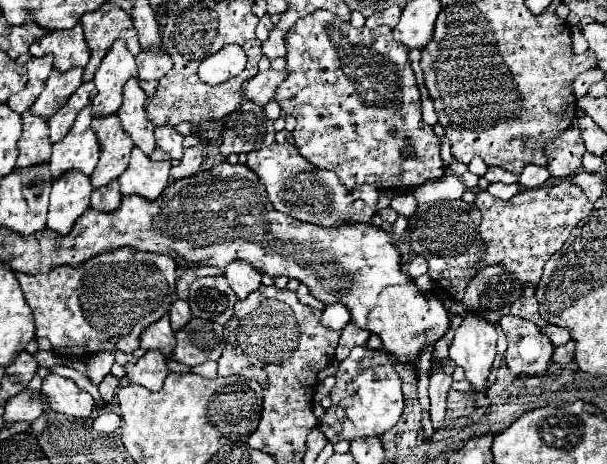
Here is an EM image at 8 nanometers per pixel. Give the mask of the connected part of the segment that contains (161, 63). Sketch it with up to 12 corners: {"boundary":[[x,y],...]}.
{"boundary":[[142,51],[136,57],[138,77],[160,79],[172,69],[172,57]]}

